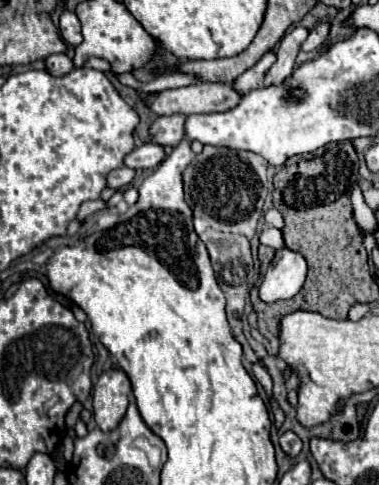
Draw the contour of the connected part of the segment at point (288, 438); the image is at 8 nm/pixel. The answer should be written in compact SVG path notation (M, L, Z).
M285 431L285 433L279 437L279 443L281 443L285 455L295 457L295 455L299 455L299 451L301 451L301 441L299 441L299 437L297 437L293 431Z

